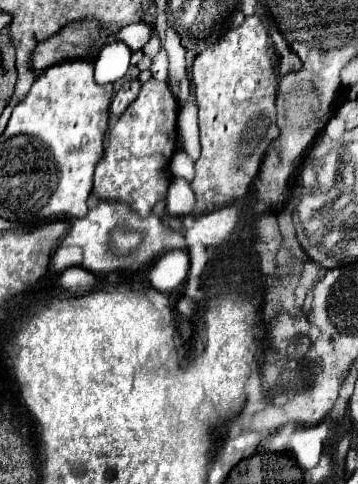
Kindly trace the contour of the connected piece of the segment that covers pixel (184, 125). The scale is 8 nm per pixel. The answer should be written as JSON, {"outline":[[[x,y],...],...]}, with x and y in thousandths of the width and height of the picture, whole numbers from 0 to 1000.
{"outline":[[[539,192],[522,205],[522,213],[500,229],[500,279],[517,291],[517,316],[550,333],[561,318],[553,229],[547,209],[539,209]]]}

